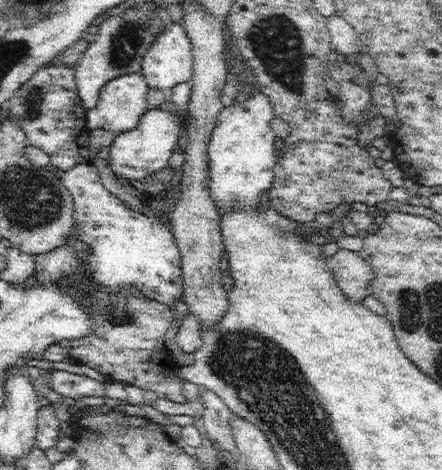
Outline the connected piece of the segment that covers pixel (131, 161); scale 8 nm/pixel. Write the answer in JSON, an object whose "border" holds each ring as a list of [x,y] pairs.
{"border":[[[149,107],[141,116],[137,128],[116,134],[113,143],[110,145],[109,164],[111,170],[117,177],[127,179],[133,186],[132,181],[139,181],[143,178],[158,172],[168,166],[171,154],[175,151],[175,145],[182,134],[181,113],[173,115],[168,110]]]}

